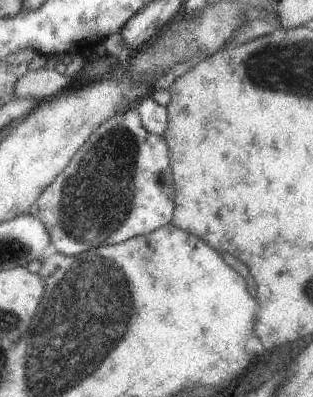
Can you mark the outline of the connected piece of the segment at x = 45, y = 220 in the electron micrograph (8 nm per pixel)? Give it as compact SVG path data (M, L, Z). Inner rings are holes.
M122 109L116 115L104 119L96 129L86 137L86 141L76 149L66 167L42 190L36 198L36 219L46 227L50 235L50 245L40 253L36 261L30 261L25 268L37 273L41 261L56 253L74 256L85 253L99 245L115 244L131 237L146 235L158 227L171 223L172 199L174 189L168 173L168 153L161 135L148 133L142 127L138 112Z

